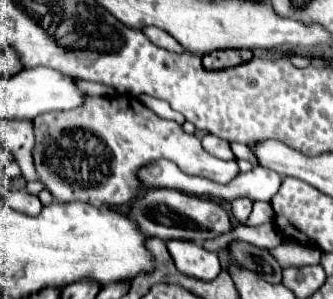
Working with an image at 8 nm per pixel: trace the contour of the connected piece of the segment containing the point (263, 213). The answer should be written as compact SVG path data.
M256 201L253 204L249 219L242 223L245 226L258 226L274 220L274 211L269 202Z

